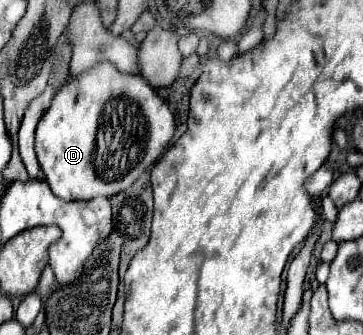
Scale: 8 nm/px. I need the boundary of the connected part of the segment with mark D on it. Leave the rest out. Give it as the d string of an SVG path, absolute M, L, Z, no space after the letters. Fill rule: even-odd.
M102 62L102 70L98 64L96 68L74 76L56 92L52 106L40 118L36 128L36 156L50 190L62 200L94 200L100 196L112 198L126 192L140 178L140 174L158 160L158 156L170 146L174 130L176 118L172 110L148 84L148 80L144 80L140 74L116 72L116 66ZM98 126L102 126L102 160L96 156Z

